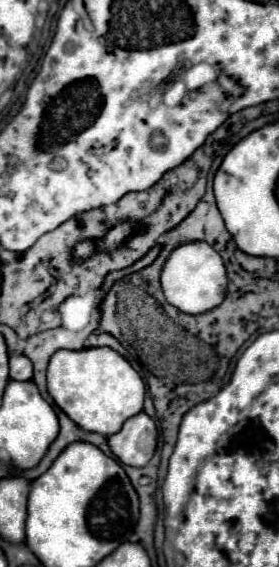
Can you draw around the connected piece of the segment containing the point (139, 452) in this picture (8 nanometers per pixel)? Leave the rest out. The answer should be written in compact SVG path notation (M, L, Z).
M142 411L130 417L124 423L122 431L118 431L108 439L108 445L122 465L144 467L156 451L158 429L154 421Z

